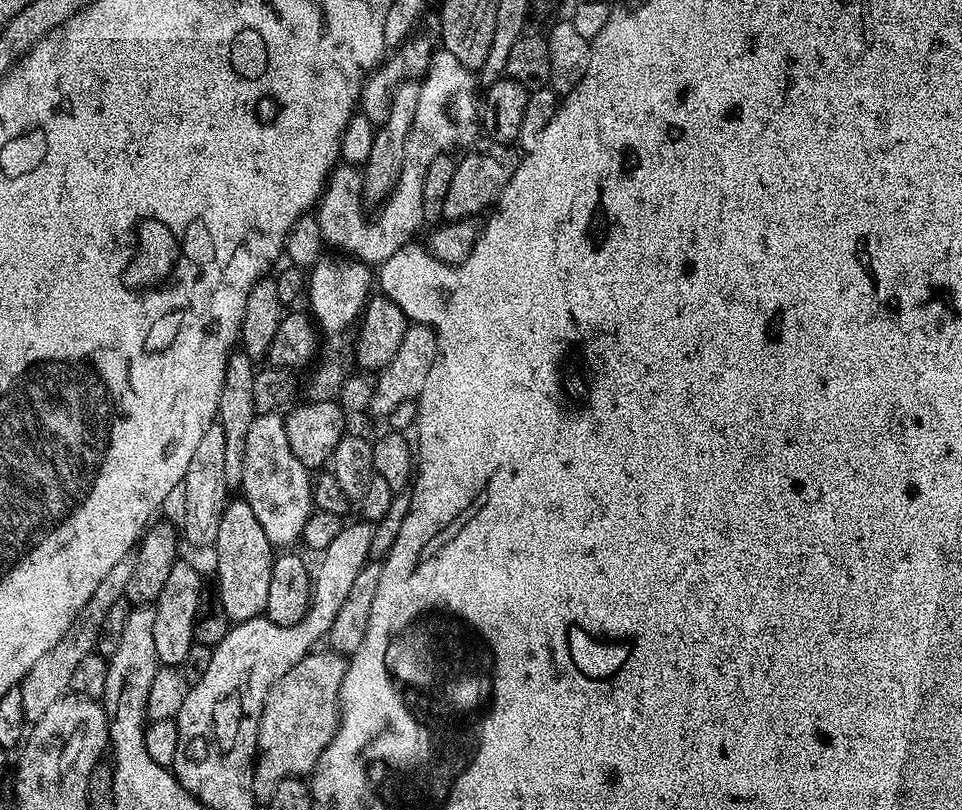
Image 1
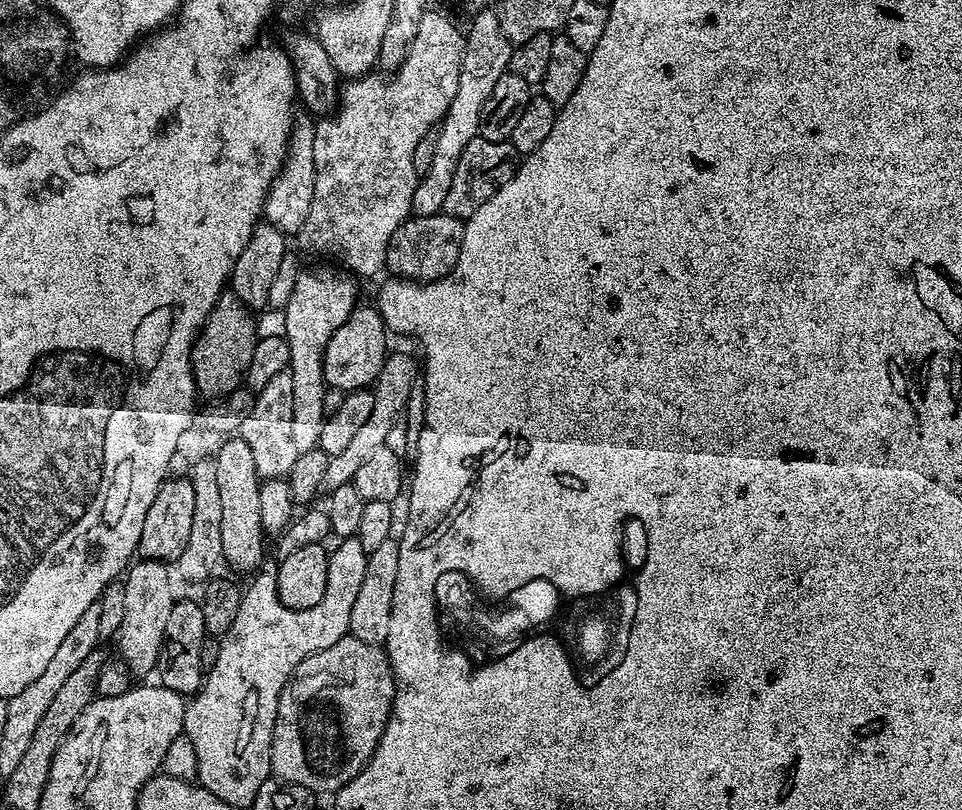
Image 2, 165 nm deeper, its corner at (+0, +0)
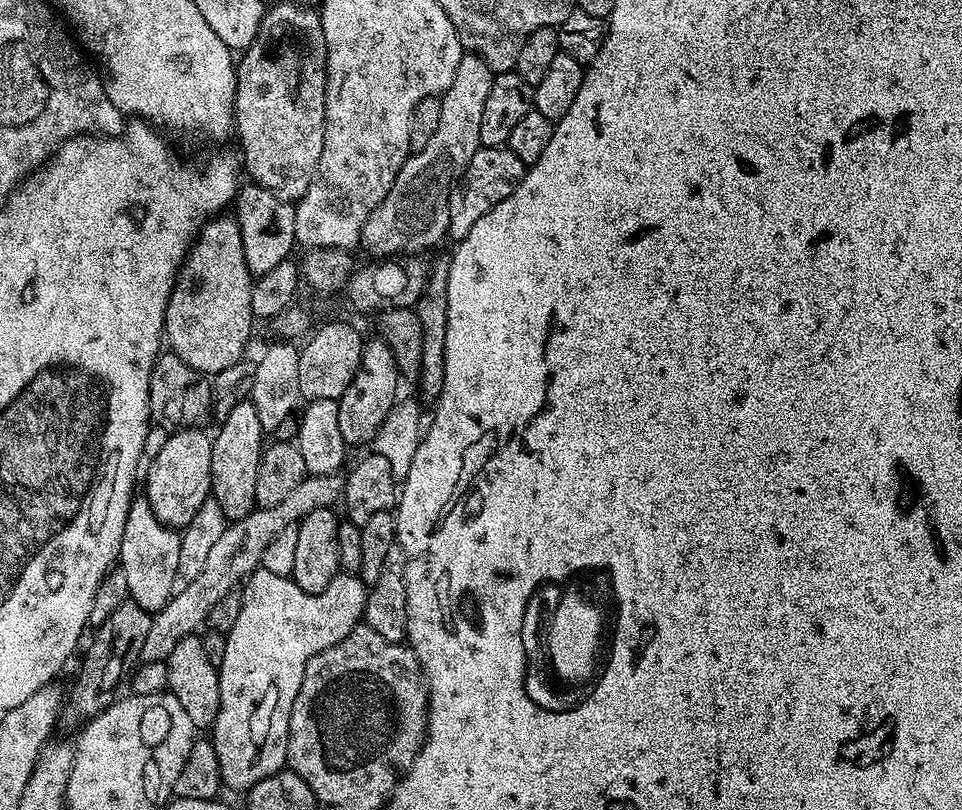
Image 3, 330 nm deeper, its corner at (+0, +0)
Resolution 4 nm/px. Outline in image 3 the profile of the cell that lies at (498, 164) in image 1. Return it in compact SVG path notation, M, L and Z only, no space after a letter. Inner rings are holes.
M481 146L474 154L474 158L470 158L466 170L461 174L459 182L452 189L448 199L450 206L448 236L456 242L466 238L466 234L470 234L474 222L478 222L482 214L490 214L490 210L498 206L498 202L514 194L514 190L522 182L525 171L526 165L508 147L485 148Z

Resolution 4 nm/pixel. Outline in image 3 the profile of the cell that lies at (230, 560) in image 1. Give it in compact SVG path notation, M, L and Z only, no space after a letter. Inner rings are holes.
M251 399L236 404L234 410L230 410L230 414L226 414L226 418L219 421L218 427L220 429L212 436L211 499L216 500L218 506L222 506L225 521L231 522L246 518L257 508L254 490L258 487L258 466L260 455L266 447L266 433L262 422L258 422L258 410L254 410Z

